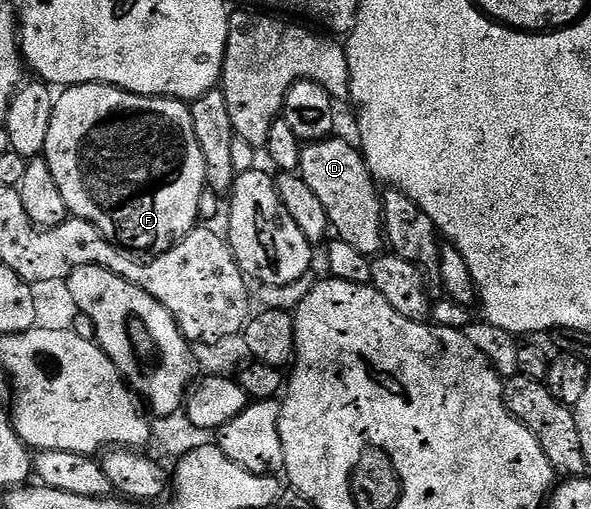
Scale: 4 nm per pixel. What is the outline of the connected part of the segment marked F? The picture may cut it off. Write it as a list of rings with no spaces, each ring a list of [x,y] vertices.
[[[70,85],[62,93],[65,94],[62,97],[58,96],[53,102],[54,111],[43,156],[51,167],[51,175],[55,175],[55,184],[59,186],[59,191],[63,194],[63,203],[67,203],[70,214],[91,223],[106,239],[137,255],[163,253],[186,237],[198,224],[199,199],[207,192],[203,151],[199,151],[199,139],[195,139],[195,127],[189,114],[190,106],[183,101],[173,101],[170,97],[135,95],[118,89],[115,85]]]

